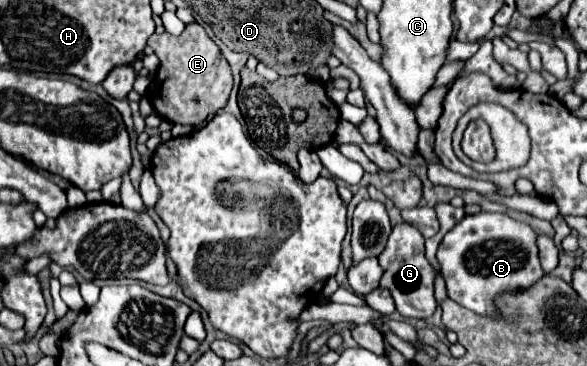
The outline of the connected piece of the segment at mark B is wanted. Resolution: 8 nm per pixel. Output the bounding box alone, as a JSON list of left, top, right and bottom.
[437,212,545,320]

